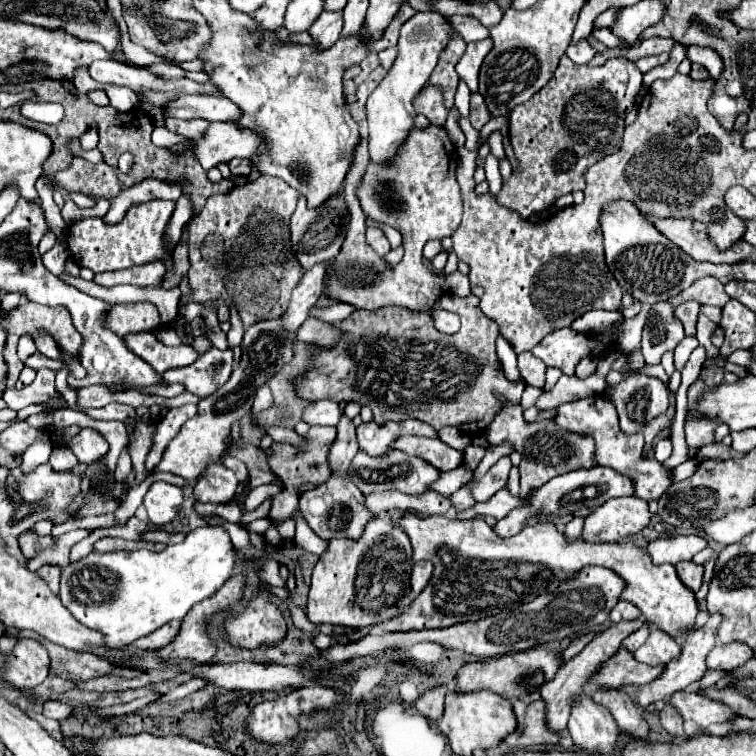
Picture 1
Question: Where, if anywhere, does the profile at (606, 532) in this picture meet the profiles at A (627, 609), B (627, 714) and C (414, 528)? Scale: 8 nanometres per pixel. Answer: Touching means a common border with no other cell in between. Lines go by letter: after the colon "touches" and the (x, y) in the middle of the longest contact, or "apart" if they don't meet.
A: apart
B: apart
C: touches (604, 542)

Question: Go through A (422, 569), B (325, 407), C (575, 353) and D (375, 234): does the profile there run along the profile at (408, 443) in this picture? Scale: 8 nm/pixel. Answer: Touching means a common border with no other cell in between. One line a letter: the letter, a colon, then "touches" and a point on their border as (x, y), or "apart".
A: apart
B: apart
C: apart
D: apart

